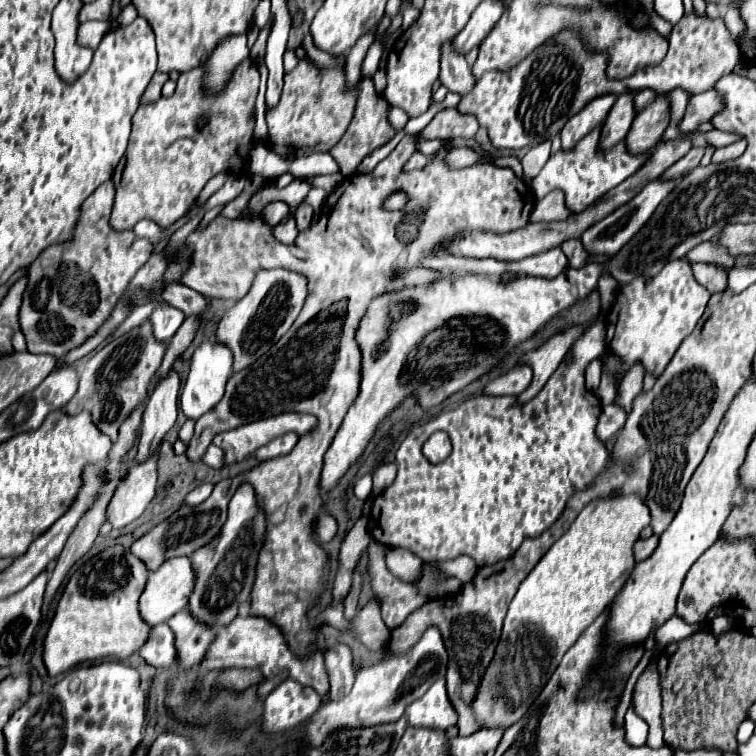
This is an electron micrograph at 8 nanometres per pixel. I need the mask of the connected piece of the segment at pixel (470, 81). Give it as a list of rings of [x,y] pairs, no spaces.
[[[445,43],[445,47],[443,47],[439,79],[449,91],[459,93],[459,95],[469,93],[475,85],[475,79],[471,75],[471,69],[469,69],[465,57],[457,55],[457,51],[453,51],[453,43]]]

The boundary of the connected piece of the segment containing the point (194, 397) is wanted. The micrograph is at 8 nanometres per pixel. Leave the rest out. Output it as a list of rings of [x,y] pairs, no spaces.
[[[209,337],[207,341],[203,341],[197,347],[197,351],[191,359],[191,371],[187,375],[187,381],[183,383],[183,391],[181,391],[181,399],[179,399],[181,411],[185,413],[185,417],[199,419],[203,413],[211,411],[221,401],[221,397],[225,393],[225,383],[231,375],[231,367],[233,367],[231,351],[225,345],[217,343],[215,339]]]

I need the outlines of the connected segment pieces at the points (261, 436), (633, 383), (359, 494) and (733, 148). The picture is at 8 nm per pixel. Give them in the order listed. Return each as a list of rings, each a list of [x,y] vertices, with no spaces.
[[[289,411],[277,417],[259,419],[259,421],[241,425],[237,429],[225,431],[217,435],[213,443],[223,449],[225,465],[231,465],[231,463],[243,461],[245,457],[253,455],[259,447],[267,445],[277,435],[283,435],[287,431],[295,431],[297,435],[307,435],[316,425],[317,420],[313,415]]]
[[[639,362],[635,363],[635,367],[631,367],[626,373],[617,389],[618,395],[614,403],[623,407],[627,415],[631,412],[634,398],[642,390],[644,375],[643,365]]]
[[[361,475],[359,479],[357,479],[357,483],[355,483],[355,487],[353,487],[353,493],[355,493],[355,497],[357,499],[367,499],[369,497],[369,493],[371,493],[371,475]]]
[[[745,139],[733,143],[733,145],[727,145],[727,147],[721,147],[721,149],[715,149],[713,153],[713,163],[723,163],[723,161],[731,161],[731,159],[737,159],[743,151],[745,151],[747,143]]]

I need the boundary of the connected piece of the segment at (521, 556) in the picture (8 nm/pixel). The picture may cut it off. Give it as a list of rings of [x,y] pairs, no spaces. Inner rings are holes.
[[[583,493],[579,497],[579,501],[569,499],[561,517],[559,517],[559,519],[565,519],[565,525],[555,523],[553,527],[543,531],[543,535],[539,535],[535,539],[527,539],[511,559],[499,561],[495,567],[479,569],[475,579],[463,585],[463,591],[459,591],[457,595],[427,601],[421,609],[413,611],[401,624],[403,625],[403,653],[407,653],[409,647],[413,647],[413,643],[417,643],[429,627],[437,627],[441,631],[445,649],[449,653],[447,693],[449,693],[451,705],[455,707],[455,711],[459,715],[459,723],[457,723],[459,735],[467,737],[467,735],[477,733],[483,727],[475,719],[471,703],[477,695],[477,687],[481,685],[481,675],[485,675],[485,667],[489,667],[489,663],[493,659],[493,653],[495,653],[495,647],[497,647],[497,641],[501,635],[503,619],[505,619],[505,613],[507,613],[511,599],[517,593],[517,587],[533,571],[533,567],[547,553],[547,549],[565,533],[565,529],[569,527],[569,523],[577,515],[577,509],[583,507],[583,505],[575,505],[575,503],[587,503],[587,499],[591,499],[591,497],[583,497]]]

